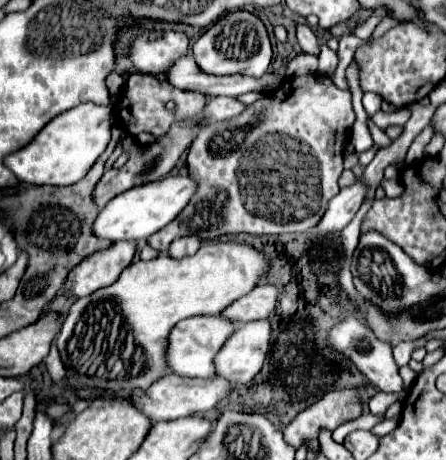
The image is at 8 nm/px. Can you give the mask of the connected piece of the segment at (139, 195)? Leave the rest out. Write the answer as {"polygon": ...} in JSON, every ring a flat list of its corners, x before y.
{"polygon":[[168,175,162,181,154,181,148,185,134,187,130,191,124,191,118,195,118,199,112,199,96,217,92,229,94,235,100,239,108,239,112,243,128,239,148,239,152,233,166,227,190,201,190,195,194,195,194,181,180,175]]}

